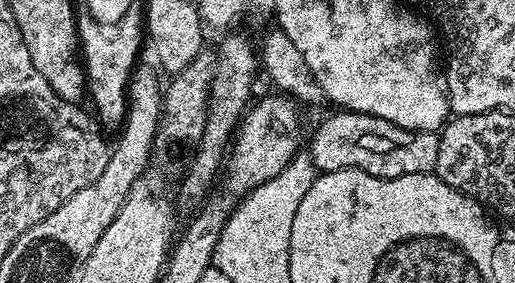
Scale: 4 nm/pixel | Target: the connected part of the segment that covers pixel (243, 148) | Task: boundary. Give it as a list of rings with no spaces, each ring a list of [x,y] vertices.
[[[269,95],[259,103],[257,101],[248,108],[240,122],[225,167],[227,187],[235,197],[246,194],[283,172],[300,150],[300,108],[290,98],[279,98]]]

